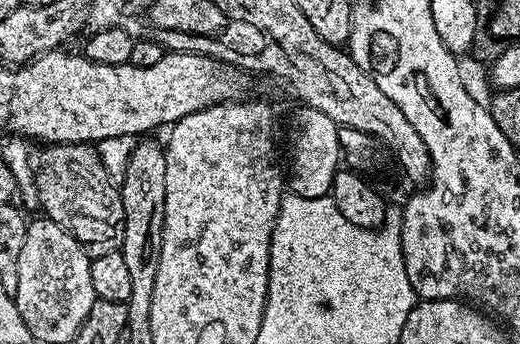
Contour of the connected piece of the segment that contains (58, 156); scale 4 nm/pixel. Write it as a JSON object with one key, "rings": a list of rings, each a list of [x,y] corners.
{"rings":[[[61,143],[47,145],[42,148],[43,156],[37,159],[35,172],[36,189],[39,193],[39,202],[42,214],[59,223],[64,229],[71,232],[74,239],[86,245],[88,255],[94,257],[104,251],[104,245],[110,239],[118,240],[123,233],[123,198],[119,195],[119,187],[116,180],[106,171],[103,158],[98,154],[94,146],[86,143]]]}

